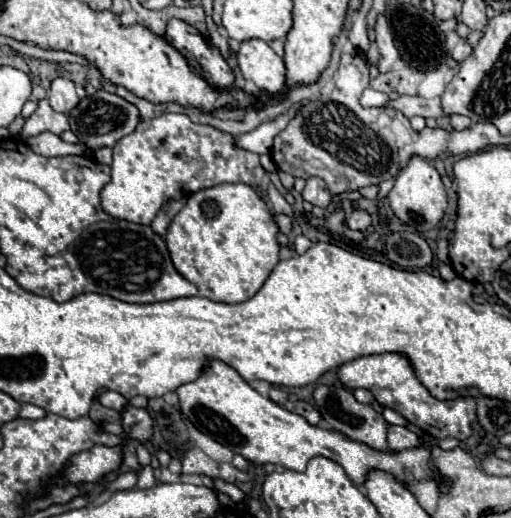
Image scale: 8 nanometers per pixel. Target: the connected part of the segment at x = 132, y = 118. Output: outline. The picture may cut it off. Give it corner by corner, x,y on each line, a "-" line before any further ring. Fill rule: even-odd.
96,91
92,97
86,97
72,113
70,113
70,127
72,131
78,135
78,139
90,147
90,149
100,149
100,147
114,147
114,143
132,133
136,129
140,121
140,115
138,115
138,109
124,101
122,97
114,95
114,93
108,93
108,91

